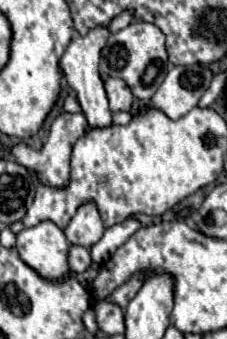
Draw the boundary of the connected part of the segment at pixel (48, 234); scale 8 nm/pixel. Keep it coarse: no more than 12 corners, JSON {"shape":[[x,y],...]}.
{"shape":[[52,221],[18,233],[16,251],[40,277],[74,275],[92,287],[96,269],[72,273],[70,243]]}

